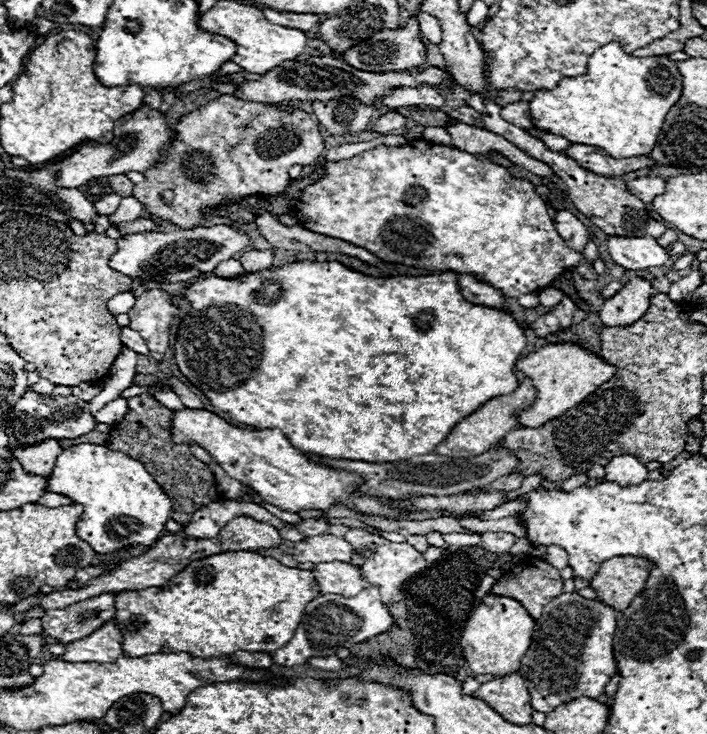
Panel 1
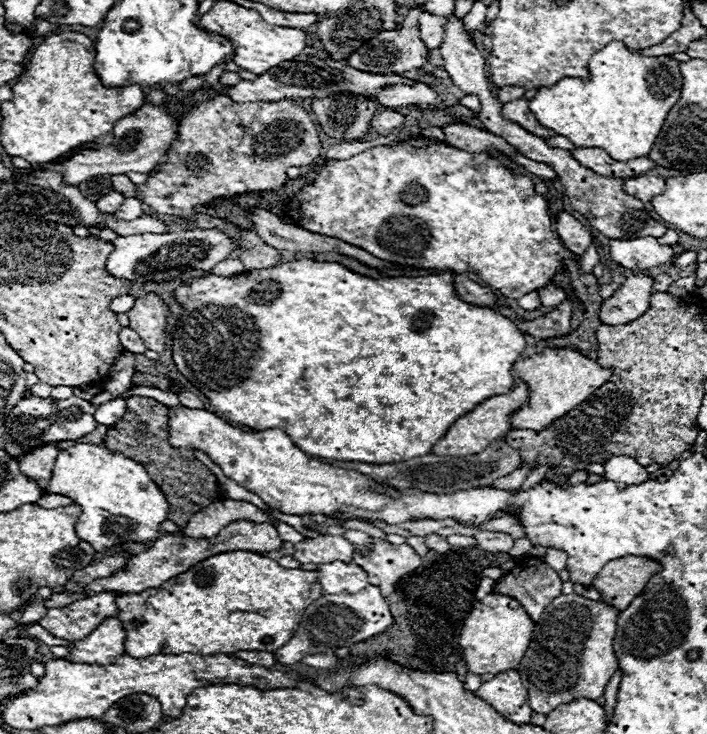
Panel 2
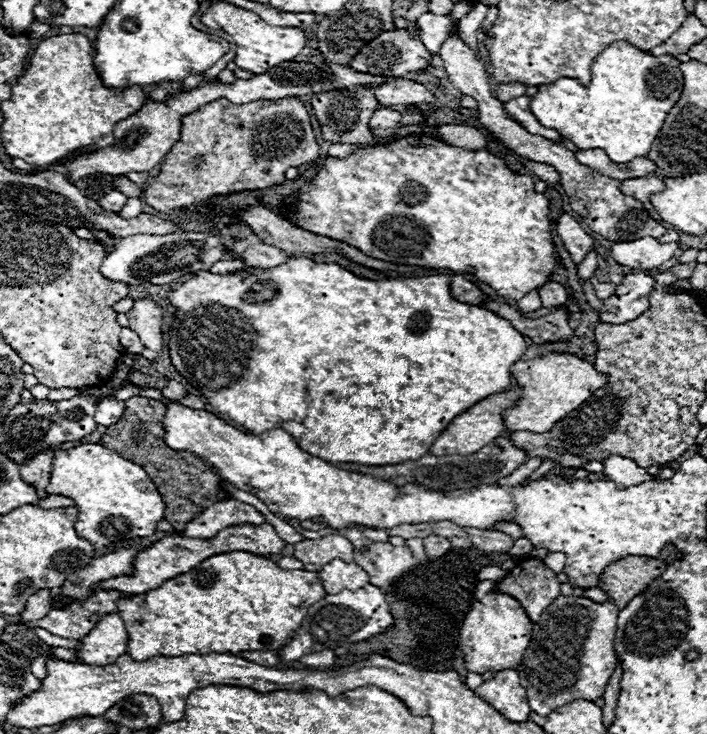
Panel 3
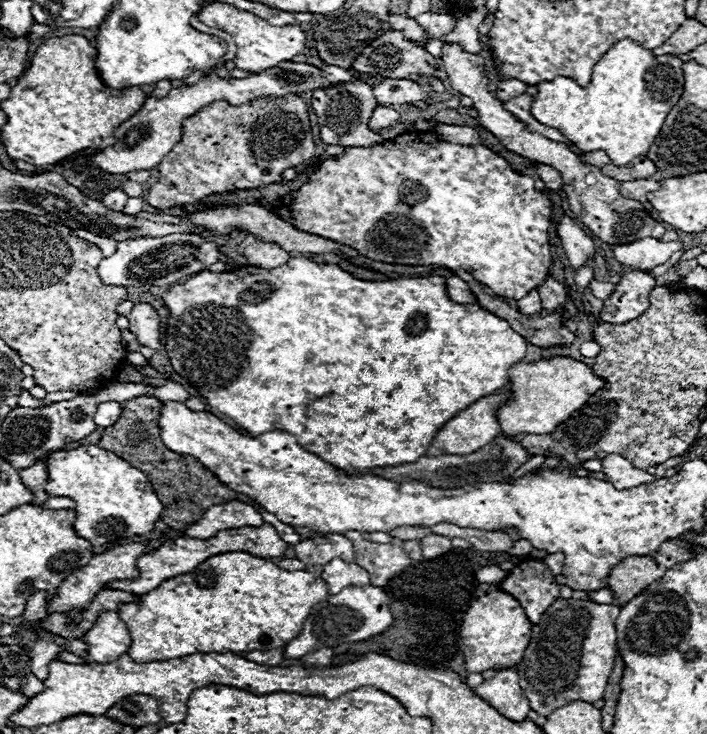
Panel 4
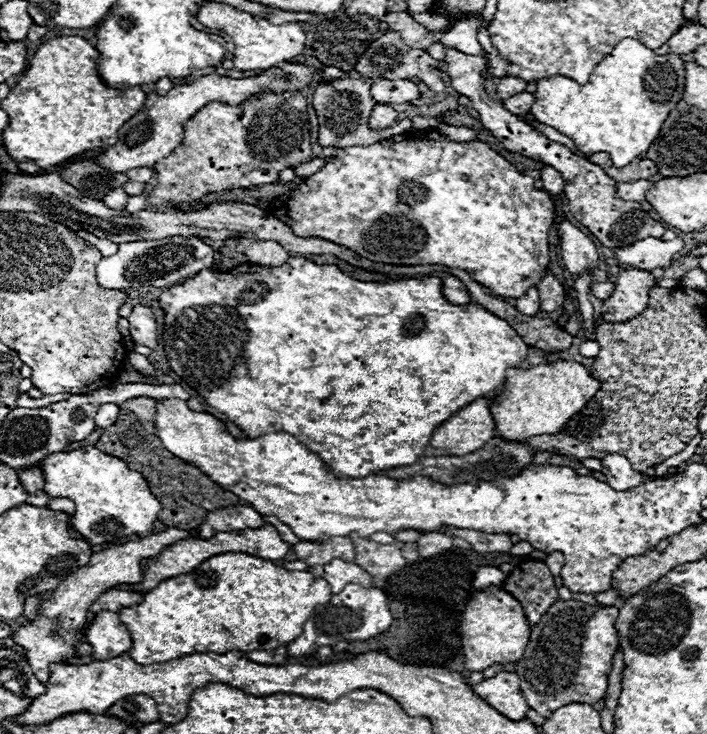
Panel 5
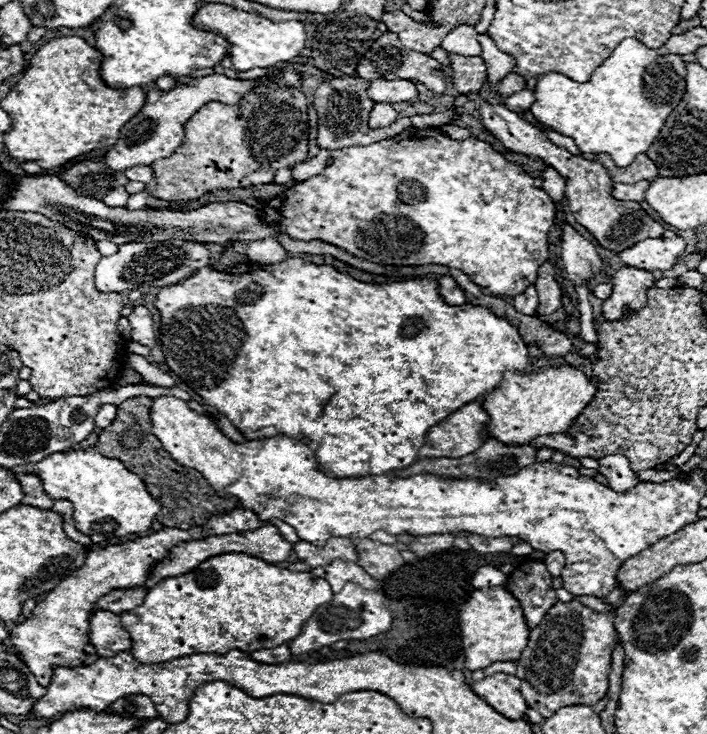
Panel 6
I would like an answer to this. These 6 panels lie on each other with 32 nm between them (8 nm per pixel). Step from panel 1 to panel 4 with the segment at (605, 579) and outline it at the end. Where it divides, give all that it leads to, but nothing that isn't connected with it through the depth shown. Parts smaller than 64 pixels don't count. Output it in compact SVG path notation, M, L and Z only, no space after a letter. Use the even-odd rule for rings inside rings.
M668 540L654 556L628 556L618 562L608 572L608 590L614 594L616 602L624 606L650 582L664 576L668 566L674 566L676 562L684 562L688 558L690 552L686 546L678 544L676 540Z

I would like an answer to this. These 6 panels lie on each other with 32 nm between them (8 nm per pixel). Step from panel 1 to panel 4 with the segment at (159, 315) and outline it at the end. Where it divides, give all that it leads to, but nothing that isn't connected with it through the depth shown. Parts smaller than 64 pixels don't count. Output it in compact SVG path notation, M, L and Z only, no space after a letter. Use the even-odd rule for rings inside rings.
M148 302L134 304L132 312L128 314L129 330L132 330L142 346L152 350L160 348L160 316L156 308Z

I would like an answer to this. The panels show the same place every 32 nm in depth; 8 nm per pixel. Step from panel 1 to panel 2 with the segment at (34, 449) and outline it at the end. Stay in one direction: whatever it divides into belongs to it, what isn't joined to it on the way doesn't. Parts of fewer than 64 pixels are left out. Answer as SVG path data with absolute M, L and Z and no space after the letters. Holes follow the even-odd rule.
M48 444L48 446L40 446L40 450L28 450L28 454L20 454L20 470L26 476L36 478L40 482L42 492L52 476L52 464L58 452L60 450L56 444Z

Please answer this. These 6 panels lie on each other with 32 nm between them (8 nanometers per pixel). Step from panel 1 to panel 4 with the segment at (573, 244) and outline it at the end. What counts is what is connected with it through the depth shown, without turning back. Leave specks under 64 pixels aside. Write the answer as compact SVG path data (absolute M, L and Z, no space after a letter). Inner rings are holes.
M570 216L560 218L556 232L562 240L562 248L570 260L572 268L578 270L596 252L592 238Z

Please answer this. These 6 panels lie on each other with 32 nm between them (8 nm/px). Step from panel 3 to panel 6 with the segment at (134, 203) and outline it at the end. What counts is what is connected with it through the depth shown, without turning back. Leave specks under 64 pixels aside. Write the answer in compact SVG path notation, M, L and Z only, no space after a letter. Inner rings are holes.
M144 190L144 192L138 192L138 194L132 194L130 198L128 198L128 204L126 204L126 208L128 210L140 210L140 208L146 208L148 206L148 192Z

